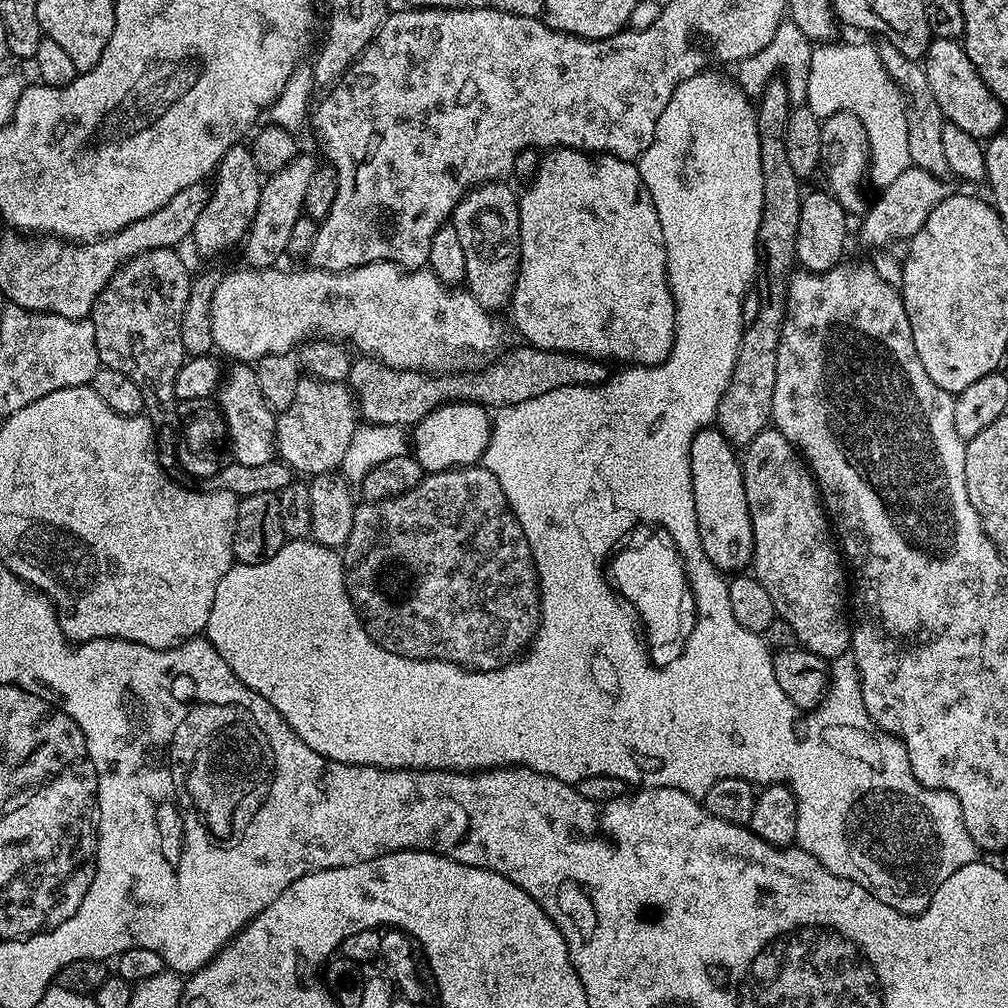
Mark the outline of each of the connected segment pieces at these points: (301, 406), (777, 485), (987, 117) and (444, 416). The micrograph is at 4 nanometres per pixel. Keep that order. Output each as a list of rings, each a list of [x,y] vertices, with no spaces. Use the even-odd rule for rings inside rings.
[[[301,378],[298,382],[298,394],[294,394],[294,402],[286,411],[276,418],[276,451],[279,459],[287,464],[289,469],[297,473],[319,474],[339,469],[350,447],[350,440],[358,427],[358,405],[347,383],[338,380],[318,380]]]
[[[772,426],[759,432],[743,449],[742,467],[754,530],[751,571],[766,586],[777,617],[790,622],[799,647],[828,662],[845,655],[852,646],[850,584],[811,468],[797,448]]]
[[[933,39],[927,52],[922,57],[924,73],[930,82],[930,90],[938,102],[945,121],[977,138],[991,138],[1005,127],[1005,105],[993,96],[981,76],[976,75],[976,68],[970,62],[963,43],[960,40]]]
[[[445,402],[422,418],[411,429],[410,452],[425,473],[446,472],[450,468],[463,468],[483,461],[490,442],[493,417],[482,404],[471,402]]]

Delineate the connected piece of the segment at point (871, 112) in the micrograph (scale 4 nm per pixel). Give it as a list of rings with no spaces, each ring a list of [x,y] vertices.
[[[825,42],[813,47],[810,76],[813,81],[828,82],[828,87],[822,87],[820,92],[824,96],[832,95],[832,112],[847,110],[861,120],[869,140],[870,180],[877,184],[877,189],[883,190],[912,164],[906,101],[900,87],[886,74],[875,47],[838,43]]]

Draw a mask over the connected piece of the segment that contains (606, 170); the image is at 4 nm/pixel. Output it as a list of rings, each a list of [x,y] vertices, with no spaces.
[[[554,148],[545,151],[540,164],[527,181],[528,189],[519,193],[520,202],[520,269],[516,275],[516,285],[512,291],[510,313],[517,328],[534,348],[545,348],[555,352],[571,352],[578,356],[591,356],[593,360],[624,360],[628,366],[661,364],[670,354],[676,337],[676,307],[672,301],[672,291],[668,288],[668,259],[664,253],[662,226],[650,190],[640,177],[640,169],[633,161],[623,160],[607,154],[589,154],[578,148]]]

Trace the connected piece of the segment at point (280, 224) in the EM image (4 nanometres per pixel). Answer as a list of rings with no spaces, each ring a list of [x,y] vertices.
[[[297,154],[293,160],[282,170],[271,173],[260,185],[260,197],[258,198],[258,210],[254,214],[254,222],[248,228],[248,234],[242,241],[244,248],[244,264],[250,268],[271,268],[277,263],[279,256],[283,257],[287,250],[287,242],[293,233],[294,224],[300,216],[305,215],[304,203],[306,202],[306,190],[310,187],[310,178],[318,167],[318,160],[312,156]]]

